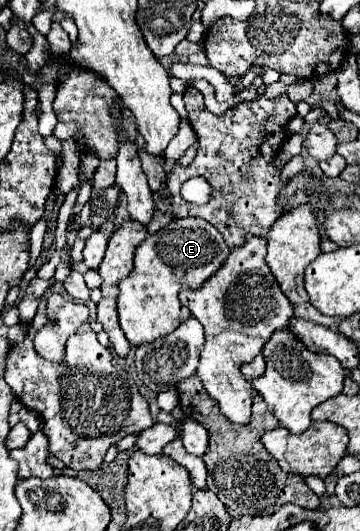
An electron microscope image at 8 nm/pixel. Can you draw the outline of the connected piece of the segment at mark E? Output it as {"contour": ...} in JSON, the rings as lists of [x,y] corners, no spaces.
{"contour":[[[198,216],[172,220],[156,234],[150,234],[136,248],[134,270],[118,284],[118,316],[128,342],[134,346],[154,342],[180,326],[190,316],[190,310],[182,306],[178,292],[184,286],[196,288],[206,282],[220,268],[228,250],[222,234]]]}

